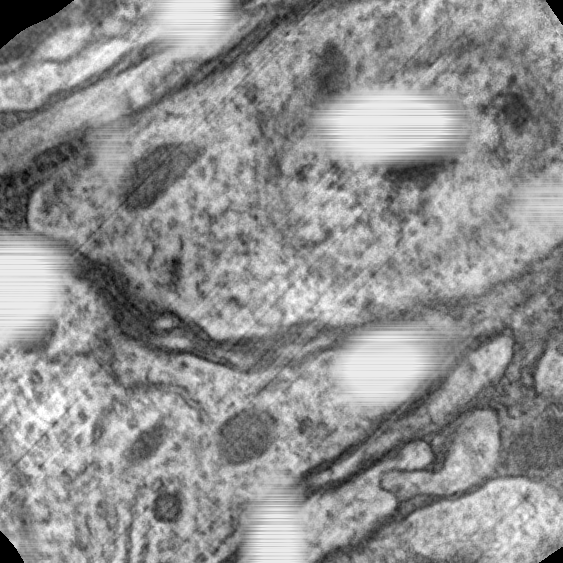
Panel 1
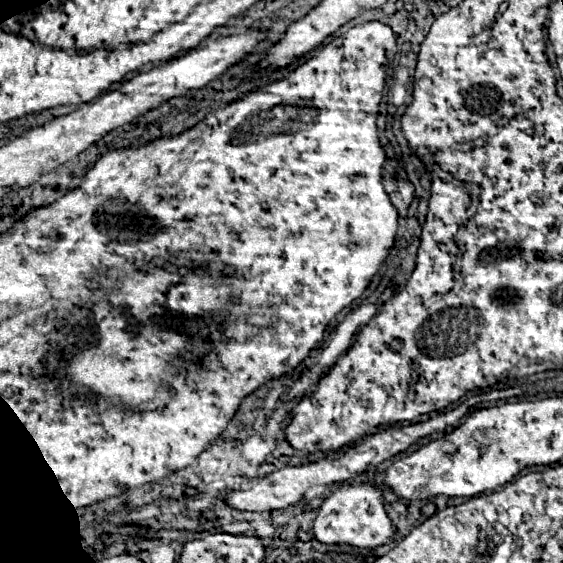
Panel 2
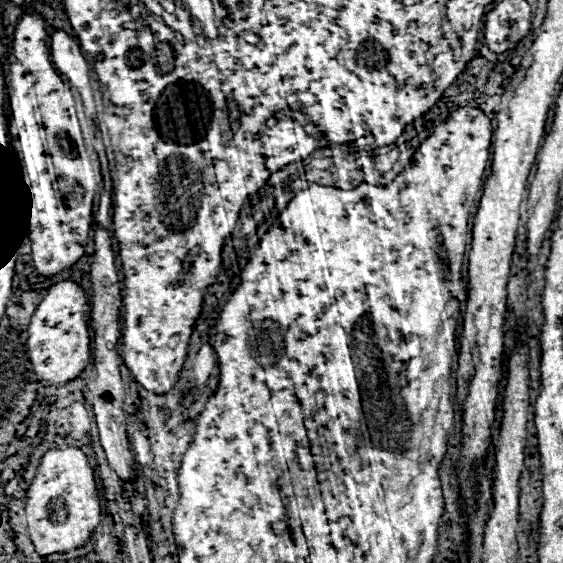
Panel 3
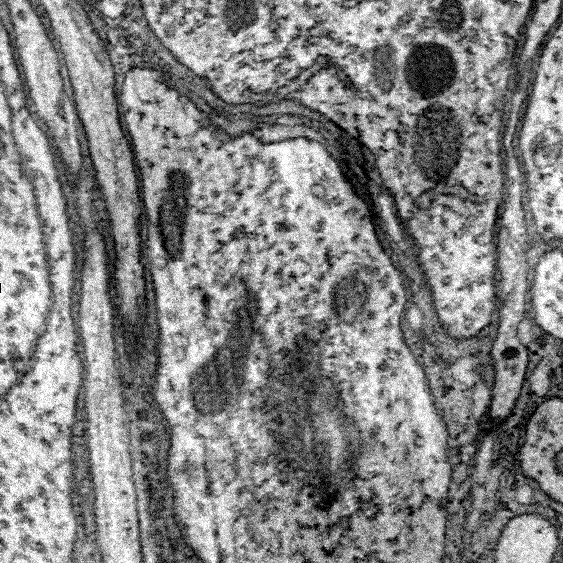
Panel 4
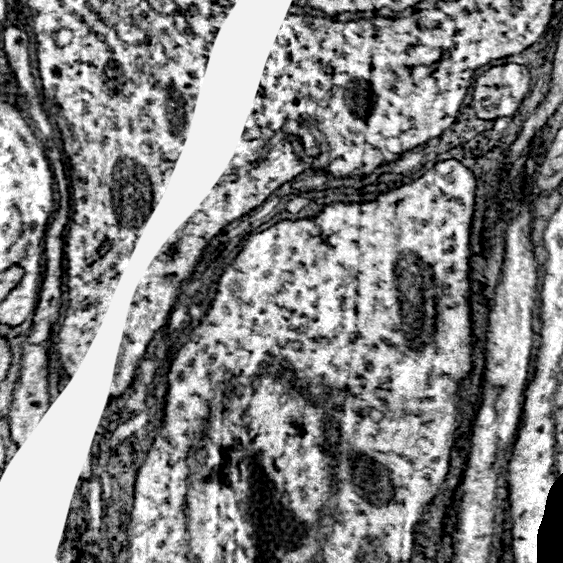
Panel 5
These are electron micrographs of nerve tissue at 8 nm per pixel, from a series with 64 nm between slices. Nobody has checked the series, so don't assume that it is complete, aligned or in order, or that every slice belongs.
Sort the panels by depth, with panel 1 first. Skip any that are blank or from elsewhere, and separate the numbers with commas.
1, 5, 2, 4, 3

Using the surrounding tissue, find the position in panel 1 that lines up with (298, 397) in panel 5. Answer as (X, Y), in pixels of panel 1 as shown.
(310, 191)

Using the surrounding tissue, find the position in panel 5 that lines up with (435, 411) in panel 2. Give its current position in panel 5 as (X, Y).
(69, 245)

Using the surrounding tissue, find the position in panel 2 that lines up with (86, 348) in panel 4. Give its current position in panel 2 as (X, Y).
(113, 96)

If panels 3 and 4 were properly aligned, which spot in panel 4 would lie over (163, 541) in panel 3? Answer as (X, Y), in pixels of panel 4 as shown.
(454, 497)

